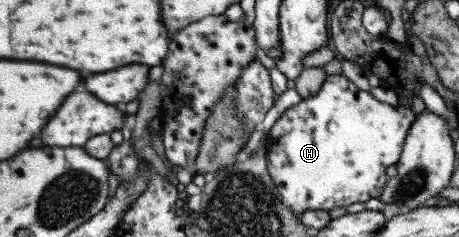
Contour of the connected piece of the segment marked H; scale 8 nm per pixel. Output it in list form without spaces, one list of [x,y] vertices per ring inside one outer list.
[[[328,74],[314,95],[286,109],[267,133],[268,174],[278,190],[277,196],[297,215],[314,209],[329,211],[335,207],[348,207],[377,197],[384,190],[386,169],[402,157],[406,135],[416,117],[418,115],[407,106],[398,104],[393,107],[374,98],[370,92],[359,90],[342,74]]]

